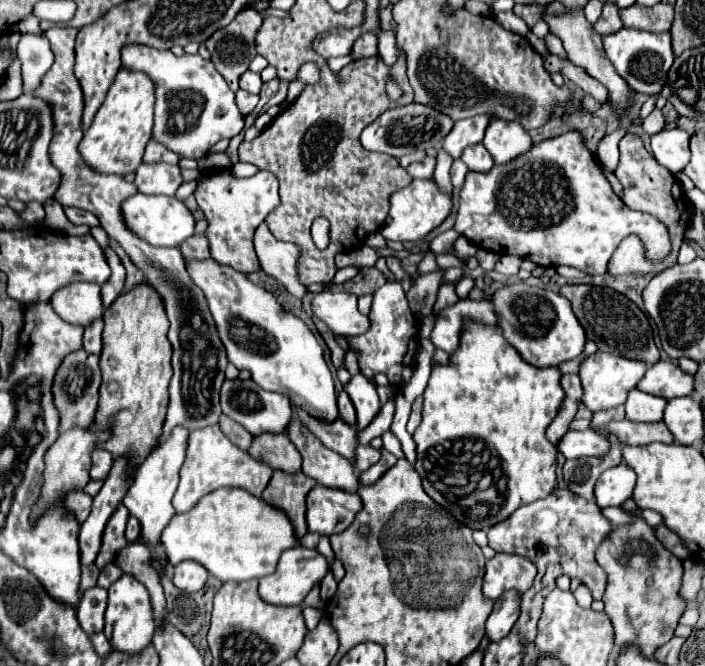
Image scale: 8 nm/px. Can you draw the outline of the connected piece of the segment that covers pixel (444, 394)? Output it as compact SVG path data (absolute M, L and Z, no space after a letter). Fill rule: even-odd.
M465 319L459 347L451 353L449 363L433 363L431 377L423 393L423 421L413 433L413 441L417 443L415 471L423 479L423 489L451 515L455 515L455 519L471 529L489 529L491 525L505 521L521 505L547 497L555 485L557 447L547 441L545 431L565 399L559 379L559 367L537 369L523 361L517 349L507 343L499 325L485 325L481 321ZM459 439L467 439L465 443L477 445L473 457L469 459L467 471L453 471L449 467L453 465L453 461L447 459L447 455L451 455L451 447L445 449L447 445L443 445Z

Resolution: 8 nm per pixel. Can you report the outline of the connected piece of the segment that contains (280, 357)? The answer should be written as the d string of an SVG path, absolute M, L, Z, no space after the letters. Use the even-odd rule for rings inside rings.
M189 259L185 267L205 293L229 361L237 369L249 369L259 387L283 393L311 417L327 423L337 421L339 409L333 377L323 359L323 349L309 327L299 317L287 313L269 291L253 285L243 273L227 265L219 265L213 259Z

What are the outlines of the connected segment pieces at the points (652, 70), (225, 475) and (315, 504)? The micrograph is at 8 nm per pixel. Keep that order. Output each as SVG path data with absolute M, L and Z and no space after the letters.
M619 29L617 33L603 35L603 49L607 59L613 63L615 71L627 81L627 85L635 93L655 95L667 83L669 67L673 65L673 51L671 51L671 35L669 33L645 33L639 29Z
M217 425L207 427L207 429L195 429L195 431L191 431L191 437L189 437L187 457L181 467L179 487L173 495L173 507L177 513L189 511L191 507L197 505L197 501L203 495L207 495L219 487L241 487L259 497L263 493L263 489L267 487L271 473L273 473L273 469L269 465L255 461L253 457L249 457L247 451L241 451L227 437L223 437L223 433Z
M315 485L307 495L307 527L319 535L343 533L361 509L357 493Z

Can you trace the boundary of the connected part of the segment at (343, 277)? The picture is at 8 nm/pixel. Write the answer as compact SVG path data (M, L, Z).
M343 267L343 269L339 269L337 275L333 277L333 281L331 281L331 283L325 283L323 289L329 291L329 289L333 289L333 287L337 287L337 285L343 285L343 283L349 281L351 277L355 277L357 271L359 271L359 267Z

